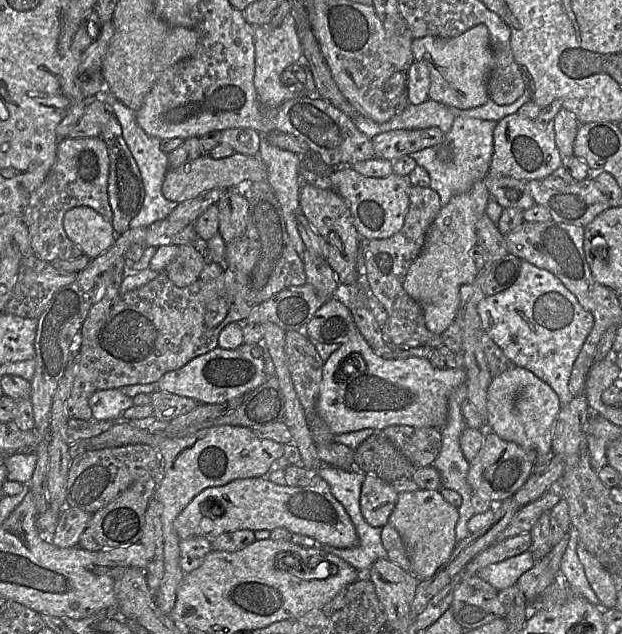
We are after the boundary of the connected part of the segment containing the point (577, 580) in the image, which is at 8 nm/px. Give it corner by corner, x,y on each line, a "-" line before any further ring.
570,527
569,541
561,559
561,576
564,581
578,594
600,608
601,603
593,592
577,555
579,535
576,529

